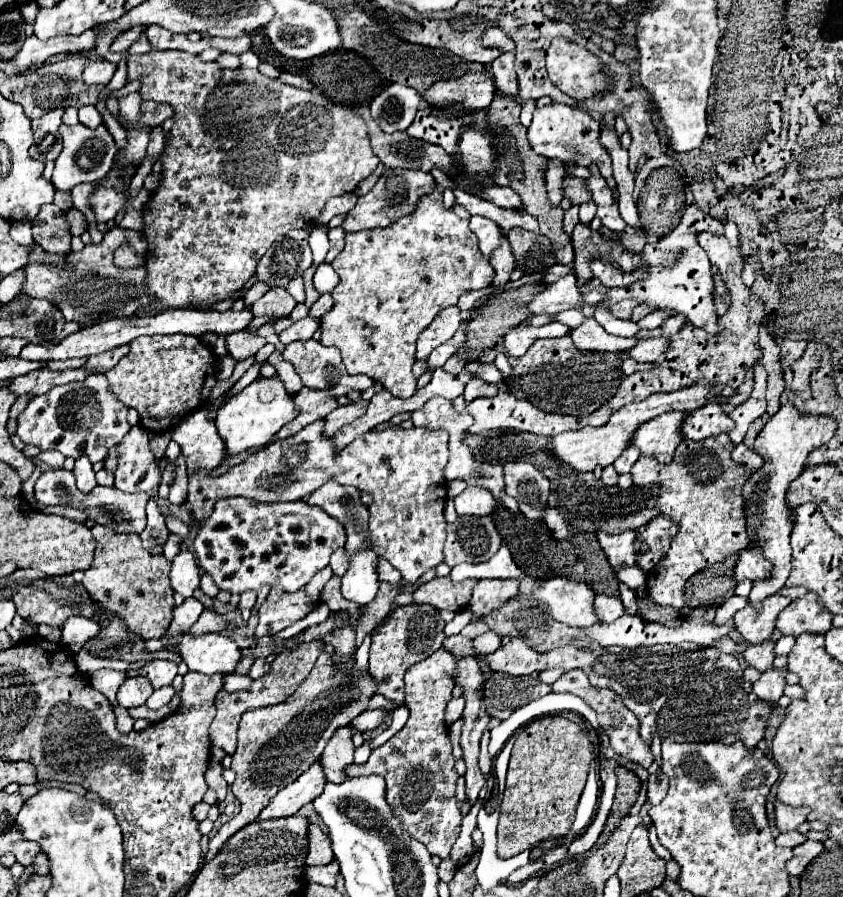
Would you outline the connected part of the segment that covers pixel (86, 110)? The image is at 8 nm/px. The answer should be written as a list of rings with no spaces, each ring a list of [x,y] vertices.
[[[85,105],[85,107],[79,109],[79,123],[83,123],[83,125],[95,129],[97,125],[103,123],[103,119],[101,119],[99,111],[97,111],[93,105]]]

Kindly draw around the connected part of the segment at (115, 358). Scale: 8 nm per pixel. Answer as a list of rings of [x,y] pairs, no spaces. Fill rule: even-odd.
[[[125,345],[125,347],[111,349],[111,351],[105,351],[105,353],[101,353],[101,355],[93,355],[93,357],[87,359],[85,369],[91,369],[91,371],[95,369],[95,373],[99,373],[99,369],[101,369],[101,371],[107,371],[107,369],[111,369],[115,363],[119,363],[119,359],[121,359],[125,353],[129,353],[129,347],[127,347],[127,345]]]

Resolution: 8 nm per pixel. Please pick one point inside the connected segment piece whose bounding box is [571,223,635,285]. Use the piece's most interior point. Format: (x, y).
(587, 242)

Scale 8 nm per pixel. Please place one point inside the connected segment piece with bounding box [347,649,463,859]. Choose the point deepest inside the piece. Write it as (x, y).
(417, 764)

